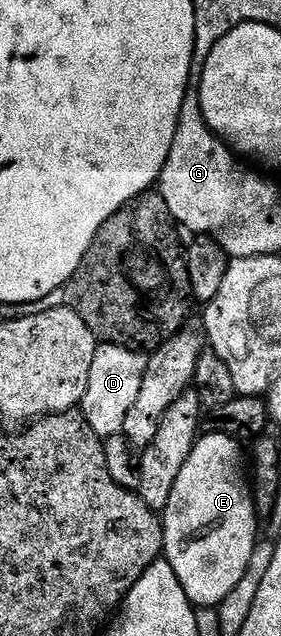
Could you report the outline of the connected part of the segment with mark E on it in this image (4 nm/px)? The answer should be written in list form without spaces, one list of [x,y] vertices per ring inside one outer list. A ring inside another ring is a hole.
[[[226,433],[198,436],[191,455],[187,455],[187,463],[183,463],[183,471],[179,471],[179,479],[175,479],[175,491],[171,491],[171,499],[163,514],[164,560],[171,563],[171,571],[175,571],[183,591],[187,591],[187,599],[194,607],[212,609],[221,606],[246,574],[252,549],[259,540],[257,504],[253,502],[247,461],[241,458],[241,449],[242,446]]]

